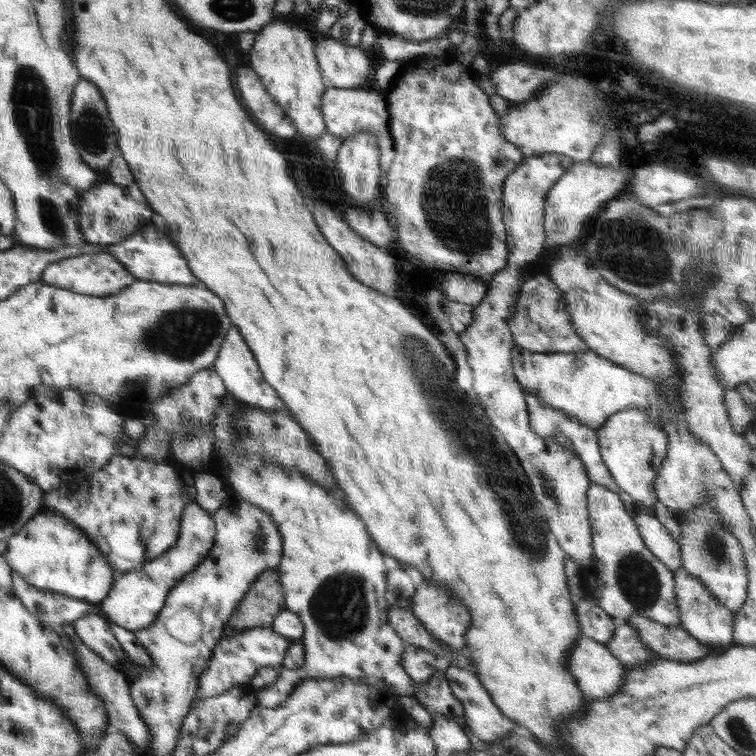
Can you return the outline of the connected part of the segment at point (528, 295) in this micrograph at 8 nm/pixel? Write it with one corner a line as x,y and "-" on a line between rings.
531,275
520,286
520,294
516,300
516,312
510,316
508,327
512,333
514,344
532,352
574,354
588,352
589,348
576,329
570,323
570,313
566,311
564,293
554,285
548,275

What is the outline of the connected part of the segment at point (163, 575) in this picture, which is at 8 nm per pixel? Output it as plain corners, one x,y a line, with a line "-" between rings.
190,502
184,508
180,520
180,534
173,548
151,562
144,563
138,569
116,576
109,595
100,602
103,614
110,622
126,630
135,632
150,626
158,618
160,610
164,608
170,590
182,580
182,577
202,563
206,556
209,556
215,538
215,519
212,519
211,513
204,510
200,504

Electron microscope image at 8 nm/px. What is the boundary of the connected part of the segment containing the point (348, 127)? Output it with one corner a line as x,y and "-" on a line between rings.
328,86
322,95
322,116
326,131
342,140
360,131
374,133
378,137
380,168
384,176
387,174
394,160
395,152
389,127
390,111
388,111
388,101
385,95
376,90
366,90
363,87
346,89

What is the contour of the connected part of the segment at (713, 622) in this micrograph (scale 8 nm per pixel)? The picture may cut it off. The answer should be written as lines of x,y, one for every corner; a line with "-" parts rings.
684,567
676,569
673,573
676,583
675,595
680,611
680,621
682,621
680,626
700,643
706,645
730,644
733,641
734,613
722,605
706,589
706,585
698,577
690,575

